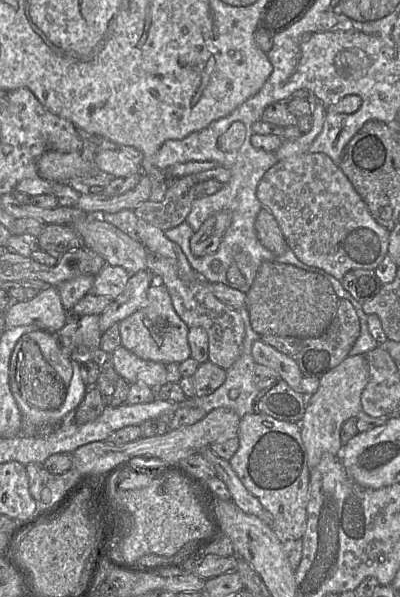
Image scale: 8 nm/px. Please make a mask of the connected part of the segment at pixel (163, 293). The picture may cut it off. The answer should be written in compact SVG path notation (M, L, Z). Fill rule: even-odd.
M160 281L148 289L145 305L120 321L119 326L121 345L143 360L180 364L191 356L189 327L176 313L170 294Z

